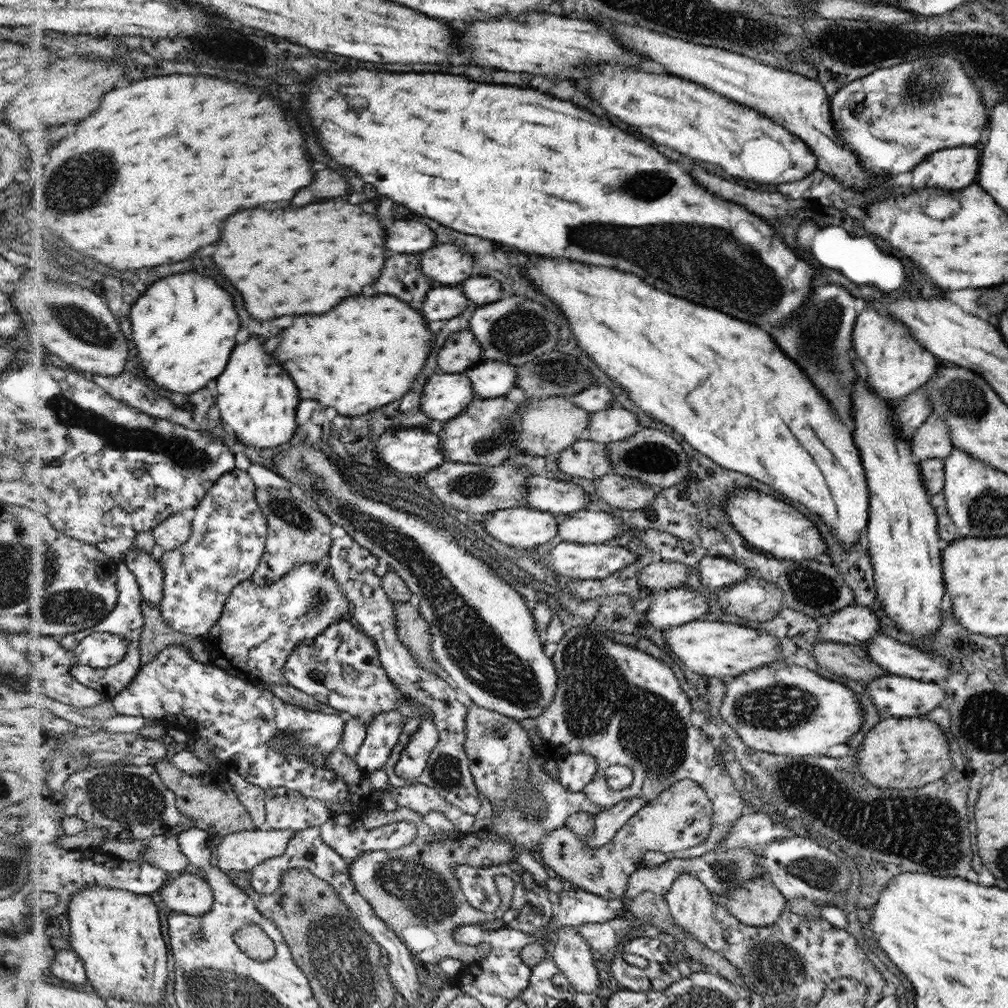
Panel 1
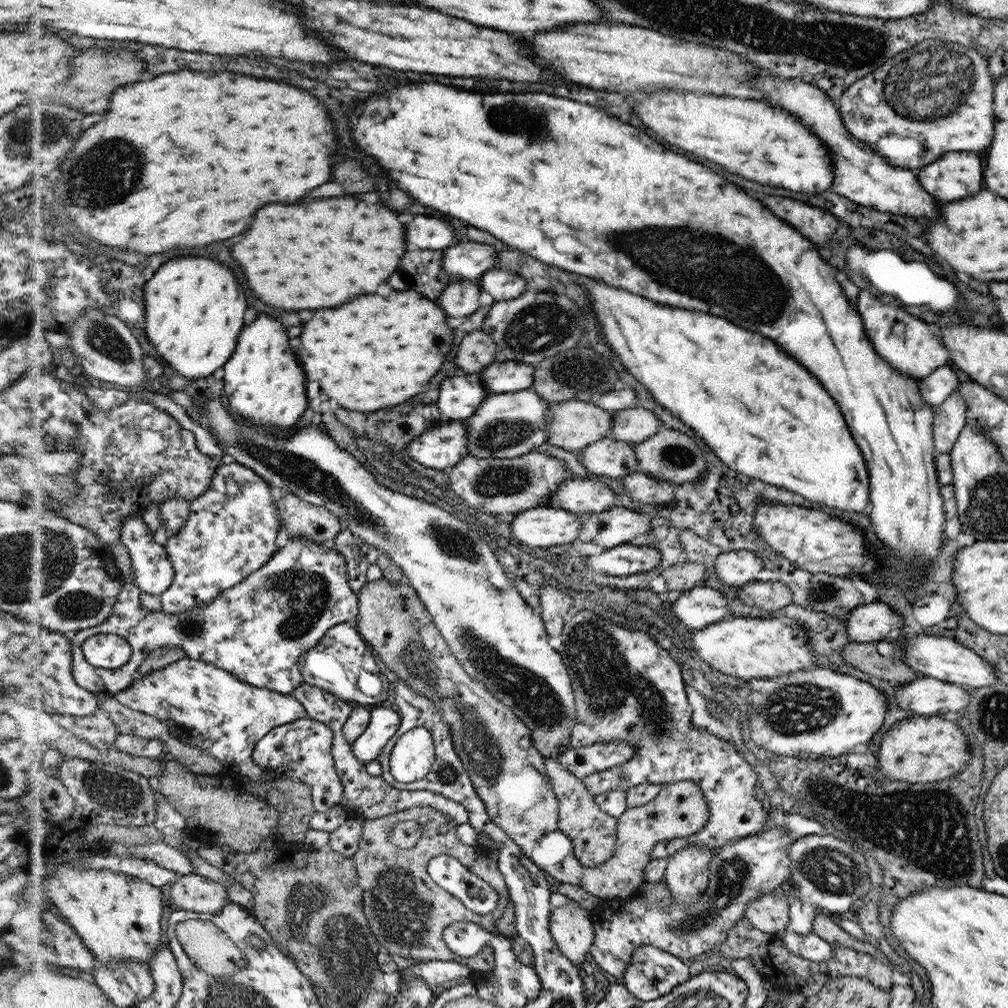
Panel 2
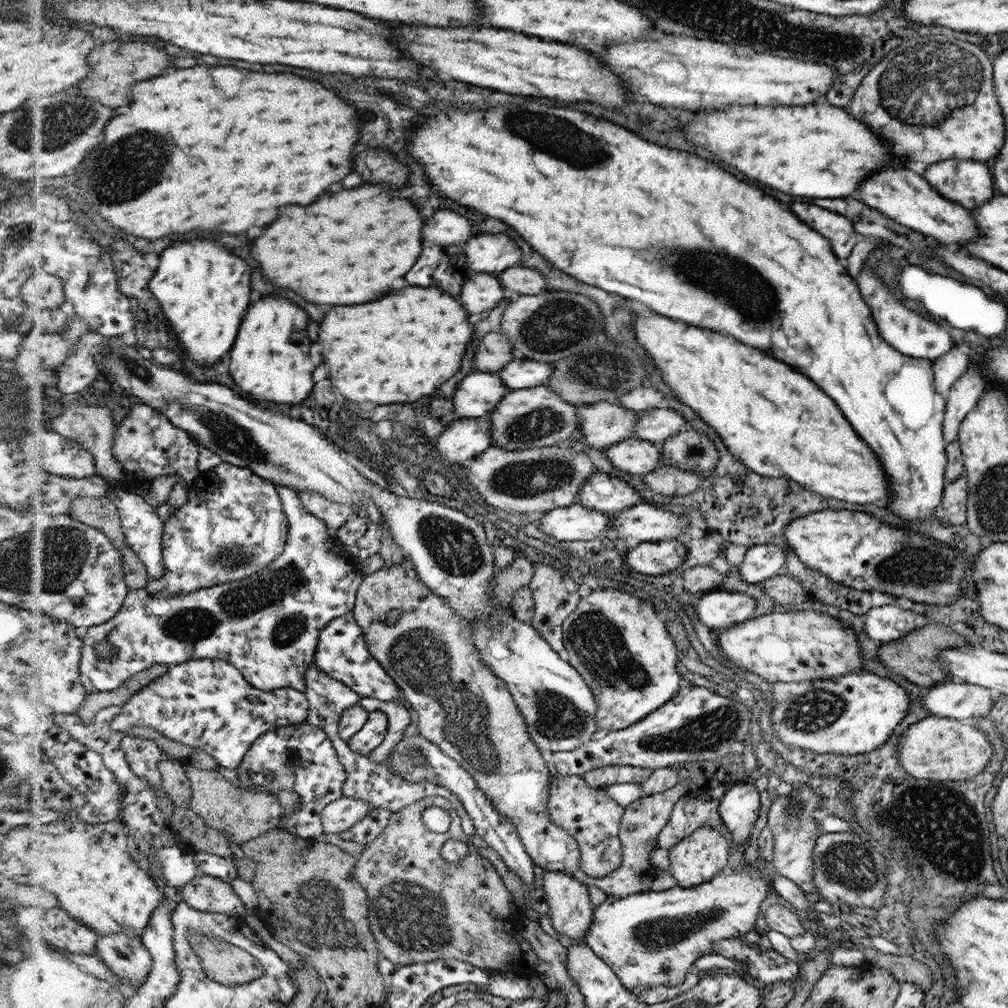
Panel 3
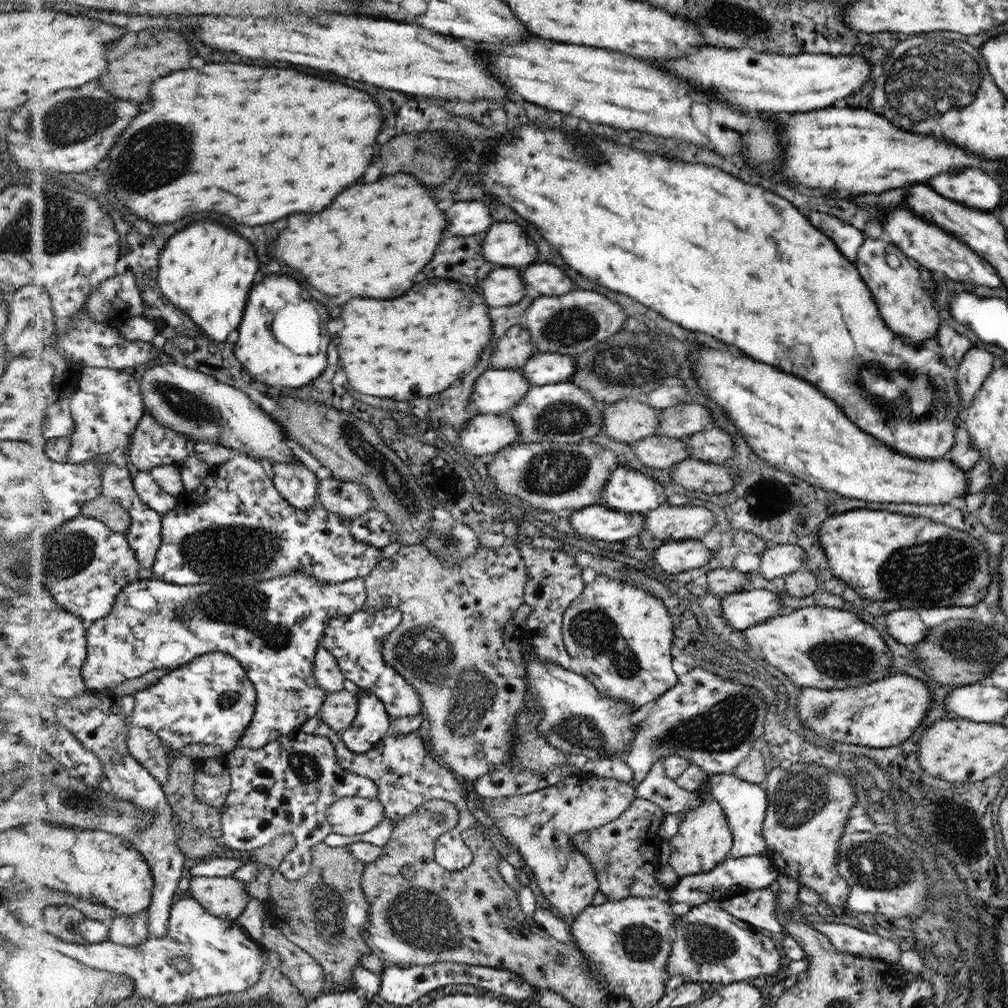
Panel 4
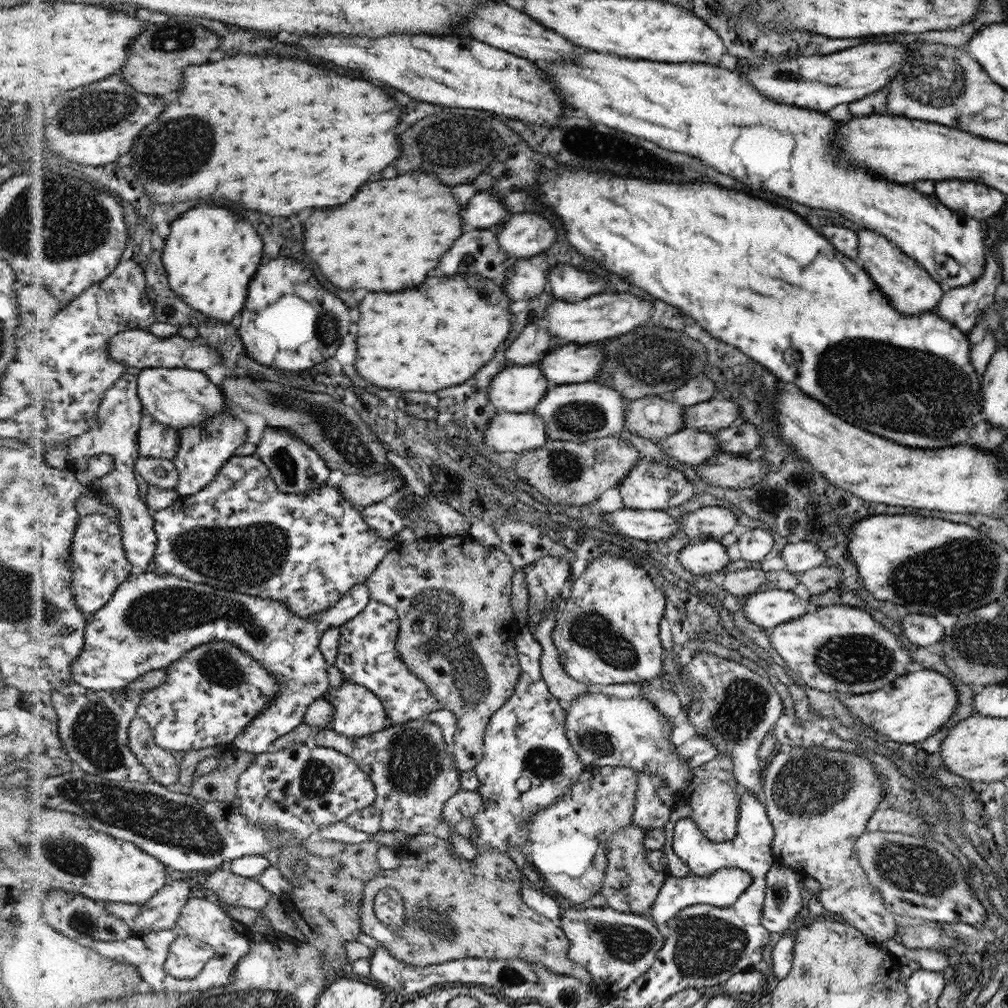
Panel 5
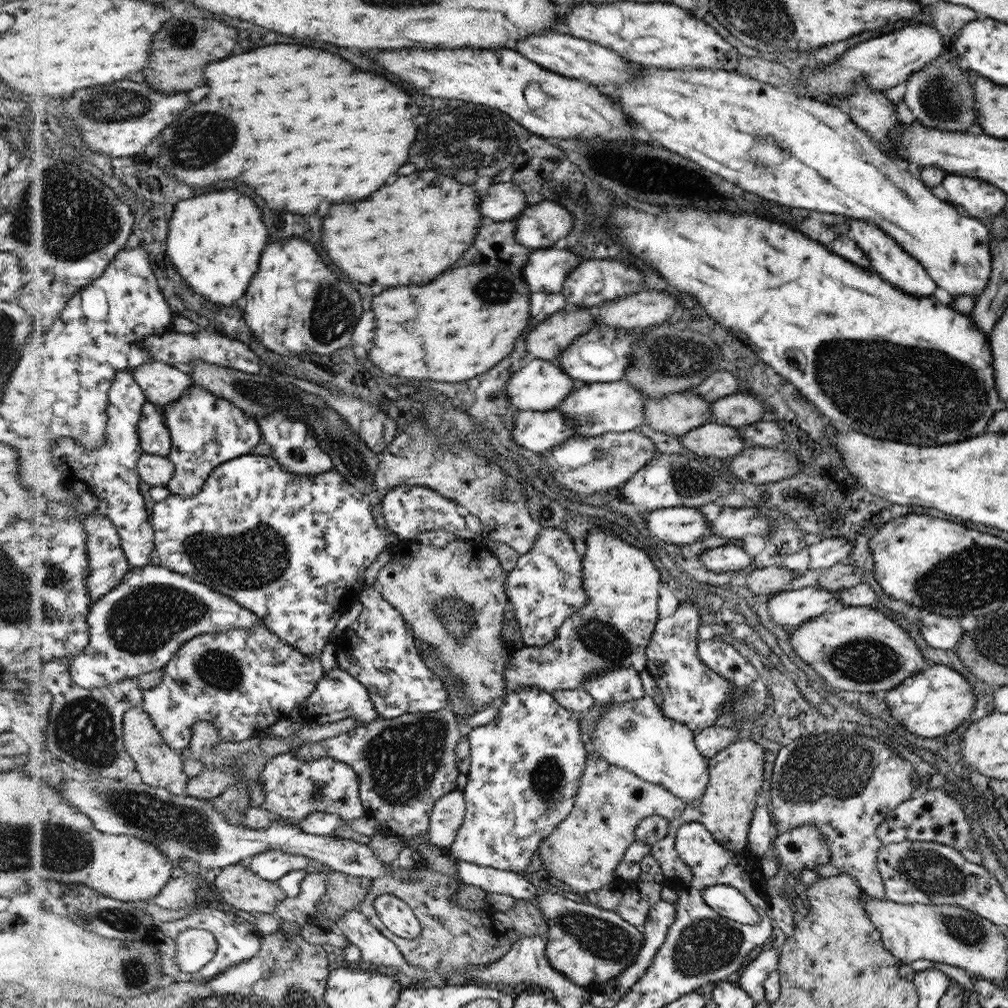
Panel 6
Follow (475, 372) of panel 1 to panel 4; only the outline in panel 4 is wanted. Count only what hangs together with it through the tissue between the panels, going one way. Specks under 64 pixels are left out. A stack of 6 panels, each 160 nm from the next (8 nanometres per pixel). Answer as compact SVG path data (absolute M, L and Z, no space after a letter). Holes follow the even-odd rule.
M535 352L518 371L529 380L531 386L568 382L577 372L577 358L574 355Z

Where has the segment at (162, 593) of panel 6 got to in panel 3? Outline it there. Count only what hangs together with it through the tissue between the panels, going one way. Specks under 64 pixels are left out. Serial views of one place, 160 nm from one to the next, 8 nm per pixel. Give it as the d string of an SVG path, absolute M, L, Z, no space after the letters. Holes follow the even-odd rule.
M279 486L280 498L283 503L283 510L287 516L288 521L288 535L285 549L281 557L273 562L267 569L260 571L257 574L250 577L240 577L239 579L232 579L226 584L219 584L212 588L205 588L192 592L192 594L178 594L178 596L172 596L170 592L164 592L164 594L148 594L143 589L136 589L130 592L123 610L120 611L110 622L105 622L103 625L94 626L89 628L86 636L83 638L85 645L83 648L83 662L81 665L82 680L84 686L87 687L90 693L106 692L118 690L121 686L124 686L132 677L144 672L156 666L157 664L178 665L184 662L204 659L224 659L233 662L243 673L247 676L248 680L254 685L259 687L260 690L278 690L278 688L295 688L300 692L307 690L306 672L315 660L315 654L319 646L319 634L330 624L331 620L342 617L343 614L350 613L355 609L355 599L358 597L359 586L362 584L364 576L359 571L359 568L354 564L349 564L342 553L333 552L331 550L331 540L329 530L324 525L322 520L314 518L303 507L303 504L298 498L297 490L294 488L288 488L286 486ZM99 642L111 642L115 646L115 657L111 659L105 659L98 651L97 644Z

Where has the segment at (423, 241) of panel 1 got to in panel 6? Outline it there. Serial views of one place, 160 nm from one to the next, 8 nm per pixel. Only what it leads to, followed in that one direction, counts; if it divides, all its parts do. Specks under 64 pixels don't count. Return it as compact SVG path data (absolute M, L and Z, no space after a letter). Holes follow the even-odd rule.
M513 182L496 184L484 194L484 216L494 222L516 220L527 206L524 191Z

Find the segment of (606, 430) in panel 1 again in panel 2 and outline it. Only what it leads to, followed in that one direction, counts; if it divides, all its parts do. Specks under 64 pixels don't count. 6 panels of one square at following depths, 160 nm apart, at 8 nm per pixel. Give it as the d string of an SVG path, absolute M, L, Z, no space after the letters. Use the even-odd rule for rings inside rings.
M638 406L613 412L613 429L609 436L634 444L650 438L663 426L651 410Z

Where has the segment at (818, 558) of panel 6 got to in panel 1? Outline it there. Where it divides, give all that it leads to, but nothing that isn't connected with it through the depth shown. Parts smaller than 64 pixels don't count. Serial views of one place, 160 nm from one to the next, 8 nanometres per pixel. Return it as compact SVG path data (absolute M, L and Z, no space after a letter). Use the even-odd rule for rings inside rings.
M706 556L697 564L698 574L702 586L716 588L716 586L728 586L740 582L748 577L747 568L729 558L720 556Z

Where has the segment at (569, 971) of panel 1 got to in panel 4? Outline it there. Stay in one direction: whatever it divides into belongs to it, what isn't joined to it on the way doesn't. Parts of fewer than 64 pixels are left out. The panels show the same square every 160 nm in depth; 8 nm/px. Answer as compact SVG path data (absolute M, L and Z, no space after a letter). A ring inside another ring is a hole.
M576 771L575 774L570 774L560 782L542 790L521 797L515 794L512 797L496 799L479 797L478 804L495 822L499 833L508 840L508 844L518 846L519 854L532 870L538 888L545 894L550 906L554 906L560 912L560 917L570 922L592 905L592 898L598 892L600 885L591 860L572 845L574 842L571 842L571 839L578 834L591 832L615 821L622 813L627 812L635 799L631 783L613 778L598 778L590 773Z

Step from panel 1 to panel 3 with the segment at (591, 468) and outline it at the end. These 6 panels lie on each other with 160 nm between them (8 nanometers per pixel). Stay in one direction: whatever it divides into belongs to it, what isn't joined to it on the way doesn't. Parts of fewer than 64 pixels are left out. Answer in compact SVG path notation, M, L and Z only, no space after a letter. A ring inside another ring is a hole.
M628 437L605 450L611 466L624 473L646 475L660 465L661 446L644 439Z

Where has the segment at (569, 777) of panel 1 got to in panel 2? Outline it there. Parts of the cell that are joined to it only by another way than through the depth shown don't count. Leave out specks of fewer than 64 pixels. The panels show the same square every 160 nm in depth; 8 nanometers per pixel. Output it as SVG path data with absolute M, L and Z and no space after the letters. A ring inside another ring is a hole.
M598 741L560 753L558 761L572 774L586 780L591 774L617 768L634 757L635 748L626 741Z

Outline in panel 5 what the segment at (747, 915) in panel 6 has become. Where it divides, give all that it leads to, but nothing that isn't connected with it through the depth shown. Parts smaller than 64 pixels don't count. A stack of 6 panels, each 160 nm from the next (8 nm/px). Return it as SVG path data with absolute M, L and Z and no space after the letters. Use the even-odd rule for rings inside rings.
M720 868L710 876L692 874L684 878L676 878L669 875L647 914L654 919L656 927L665 931L667 922L675 918L681 908L688 905L712 905L728 908L738 900L750 883L751 876L739 868Z

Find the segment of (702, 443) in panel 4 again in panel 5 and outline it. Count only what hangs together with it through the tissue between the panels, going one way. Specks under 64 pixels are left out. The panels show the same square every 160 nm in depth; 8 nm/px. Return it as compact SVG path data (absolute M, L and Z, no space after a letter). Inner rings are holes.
M737 422L714 433L719 444L719 452L737 455L738 452L750 452L763 441L756 425Z

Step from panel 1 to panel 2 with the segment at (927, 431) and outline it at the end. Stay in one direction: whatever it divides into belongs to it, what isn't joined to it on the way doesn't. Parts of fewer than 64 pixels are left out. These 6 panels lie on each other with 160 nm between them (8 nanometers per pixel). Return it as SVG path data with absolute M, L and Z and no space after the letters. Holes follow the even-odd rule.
M954 391L934 409L933 420L934 448L940 453L950 453L967 420L967 402Z

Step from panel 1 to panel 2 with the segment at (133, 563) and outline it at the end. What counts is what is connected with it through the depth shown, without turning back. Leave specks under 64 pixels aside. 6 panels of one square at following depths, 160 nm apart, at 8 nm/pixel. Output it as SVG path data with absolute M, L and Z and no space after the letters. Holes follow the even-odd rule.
M132 516L124 524L122 541L132 553L137 585L143 592L162 597L176 578L175 564L167 545L158 544L144 516Z

